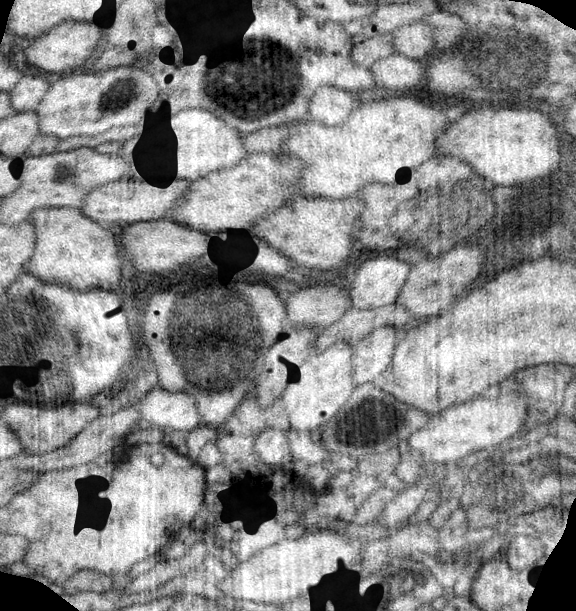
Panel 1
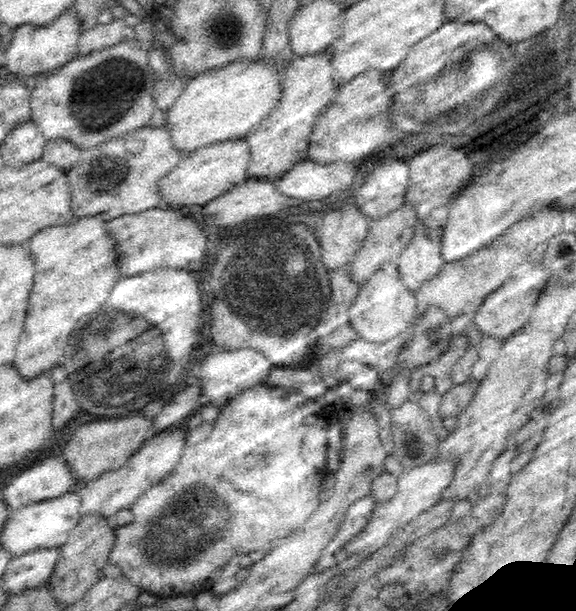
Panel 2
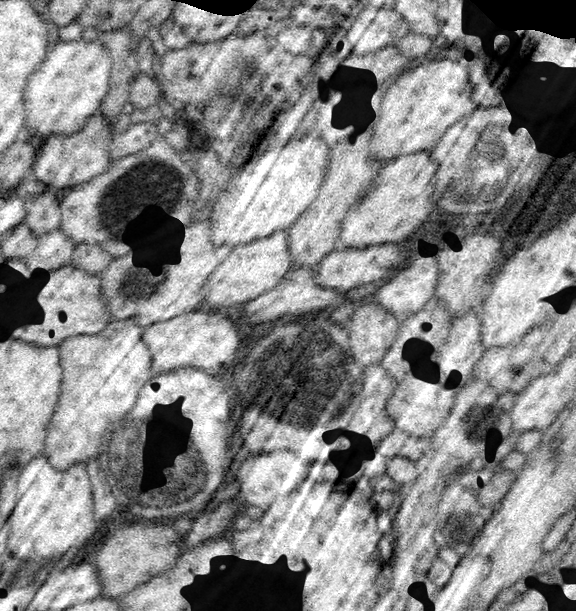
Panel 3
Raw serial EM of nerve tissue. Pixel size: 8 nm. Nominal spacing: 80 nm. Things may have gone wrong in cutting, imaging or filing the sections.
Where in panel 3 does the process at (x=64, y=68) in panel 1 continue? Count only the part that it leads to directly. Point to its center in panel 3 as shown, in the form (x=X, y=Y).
(x=65, y=162)

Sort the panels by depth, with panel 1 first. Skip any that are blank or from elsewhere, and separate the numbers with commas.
1, 2, 3

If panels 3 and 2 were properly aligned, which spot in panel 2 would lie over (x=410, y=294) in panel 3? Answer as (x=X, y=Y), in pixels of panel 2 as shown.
(x=375, y=208)

